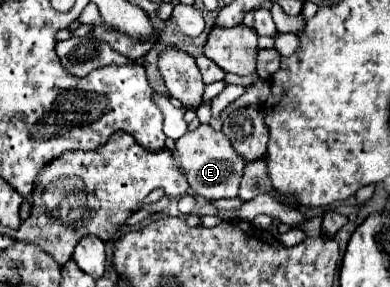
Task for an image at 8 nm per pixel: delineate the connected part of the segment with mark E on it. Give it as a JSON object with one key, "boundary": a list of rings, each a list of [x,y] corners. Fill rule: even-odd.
{"boundary":[[[201,124],[197,130],[183,134],[175,142],[175,148],[171,154],[173,154],[175,166],[185,172],[189,188],[197,196],[203,196],[211,202],[219,200],[219,198],[235,198],[237,196],[245,162],[241,156],[235,154],[229,138],[223,132],[215,132],[211,126]]]}

